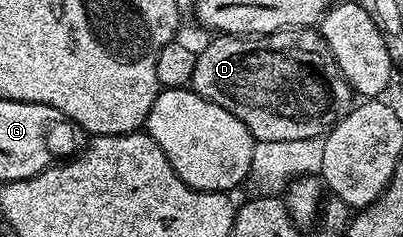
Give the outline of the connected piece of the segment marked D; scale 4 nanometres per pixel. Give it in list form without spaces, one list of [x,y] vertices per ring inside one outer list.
[[[316,28],[283,29],[261,36],[217,35],[213,38],[215,38],[214,41],[205,50],[200,50],[197,53],[197,62],[195,63],[195,73],[191,82],[191,88],[193,92],[198,93],[203,99],[207,99],[211,103],[219,103],[219,107],[224,107],[226,111],[231,111],[231,115],[235,115],[235,119],[239,119],[239,123],[243,123],[243,127],[247,127],[247,131],[251,131],[254,142],[290,141],[291,139],[311,139],[312,137],[324,138],[325,134],[334,125],[337,125],[346,117],[349,110],[355,104],[353,89],[347,83],[345,76],[339,71],[339,67],[331,55],[327,43],[321,38],[321,34]]]

